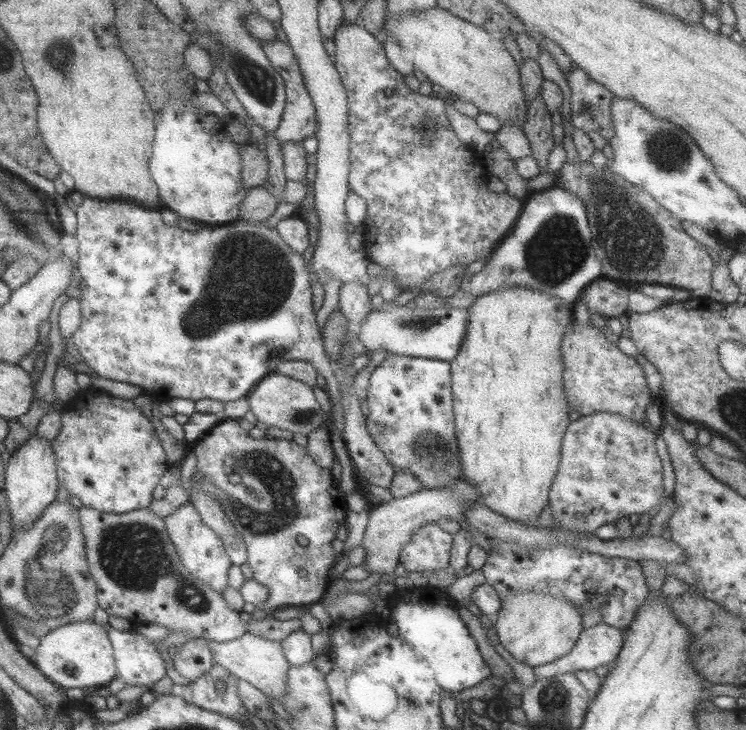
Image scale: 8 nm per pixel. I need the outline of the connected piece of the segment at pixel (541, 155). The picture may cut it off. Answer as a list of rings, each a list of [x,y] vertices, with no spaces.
[[[539,92],[533,97],[526,111],[522,131],[530,145],[530,156],[537,162],[541,174],[551,175],[544,170],[544,165],[550,150],[553,148],[550,136],[552,124],[545,103],[541,103]]]

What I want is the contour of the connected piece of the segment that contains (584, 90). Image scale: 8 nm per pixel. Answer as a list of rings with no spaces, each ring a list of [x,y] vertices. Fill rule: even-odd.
[[[581,69],[562,71],[570,88],[571,125],[583,132],[597,132],[605,141],[613,137],[613,120],[609,105],[612,94],[601,83],[595,82]]]

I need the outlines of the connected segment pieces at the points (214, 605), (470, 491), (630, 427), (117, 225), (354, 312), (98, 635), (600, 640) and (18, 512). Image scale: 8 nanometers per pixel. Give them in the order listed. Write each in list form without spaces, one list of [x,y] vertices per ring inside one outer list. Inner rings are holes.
[[[82,506],[78,508],[78,514],[86,548],[85,558],[89,566],[89,574],[93,577],[96,586],[97,605],[107,615],[115,615],[127,621],[135,618],[142,624],[153,622],[155,625],[165,627],[167,631],[185,632],[192,639],[201,638],[214,642],[228,642],[241,638],[243,634],[280,642],[291,632],[301,629],[301,620],[298,618],[274,620],[269,616],[263,620],[243,622],[239,618],[239,612],[234,612],[218,592],[211,590],[207,584],[203,584],[185,568],[167,536],[163,518],[157,516],[148,507],[123,514],[113,514]]]
[[[459,479],[453,482],[451,486],[441,487],[439,489],[421,488],[419,491],[408,494],[399,498],[386,499],[384,502],[373,506],[369,510],[368,521],[361,539],[361,548],[365,550],[365,559],[362,565],[367,568],[370,574],[391,574],[395,566],[397,566],[401,547],[409,541],[411,533],[429,522],[436,522],[441,517],[455,520],[460,529],[468,531],[474,544],[483,548],[489,553],[489,542],[487,537],[479,530],[475,530],[471,524],[465,522],[465,509],[469,503],[479,503],[479,496],[475,492],[475,488],[467,482],[467,480]]]
[[[599,412],[590,416],[580,416],[571,421],[562,436],[561,460],[555,478],[548,492],[549,508],[553,520],[559,526],[577,532],[597,530],[605,522],[615,522],[629,514],[645,515],[658,506],[663,499],[661,461],[655,452],[655,430],[647,431],[642,424],[635,424],[629,418],[617,414]]]
[[[83,197],[83,202],[81,202],[81,204],[79,204],[79,205],[78,205],[78,206],[77,206],[77,210],[75,210],[75,214],[76,214],[76,234],[75,234],[75,238],[77,238],[77,242],[78,242],[78,250],[77,250],[77,254],[78,254],[78,256],[77,256],[77,260],[78,260],[78,262],[77,262],[77,264],[75,264],[75,270],[76,270],[76,273],[77,273],[77,274],[78,274],[78,275],[80,275],[80,276],[81,276],[81,279],[83,279],[83,280],[82,280],[82,282],[81,282],[81,286],[80,286],[80,288],[81,288],[81,297],[80,297],[80,298],[79,298],[79,306],[81,306],[81,325],[79,325],[79,326],[78,326],[78,327],[77,327],[77,330],[76,330],[76,331],[75,331],[75,332],[73,332],[73,338],[72,338],[72,342],[73,342],[73,346],[75,346],[75,348],[77,348],[77,354],[79,354],[79,356],[81,356],[81,362],[82,362],[82,363],[85,363],[85,364],[86,364],[86,365],[87,365],[87,366],[88,366],[88,367],[89,367],[89,368],[91,368],[91,370],[93,370],[93,372],[95,372],[95,374],[97,374],[97,376],[101,376],[101,378],[107,378],[107,380],[116,380],[116,381],[119,381],[119,382],[126,382],[126,383],[128,383],[128,384],[131,384],[131,385],[133,385],[133,386],[138,386],[138,387],[139,387],[139,388],[142,388],[142,389],[143,389],[143,390],[142,390],[142,394],[143,394],[143,395],[148,395],[148,396],[149,396],[149,397],[150,397],[150,398],[151,398],[151,397],[157,397],[157,398],[158,398],[158,399],[159,399],[159,400],[164,400],[164,401],[166,401],[166,400],[167,400],[167,398],[168,398],[168,397],[173,397],[173,398],[187,398],[187,400],[194,400],[194,401],[196,401],[196,400],[201,400],[201,398],[211,398],[211,400],[219,400],[219,401],[221,401],[221,402],[222,402],[222,403],[225,403],[225,402],[229,402],[229,400],[237,400],[237,398],[243,398],[243,397],[245,397],[245,396],[246,396],[246,395],[247,395],[247,394],[249,394],[249,392],[250,392],[250,391],[251,391],[251,390],[252,390],[252,387],[254,387],[254,386],[255,386],[255,385],[256,385],[256,384],[257,384],[257,382],[258,382],[258,381],[259,381],[259,380],[261,380],[261,378],[263,378],[263,377],[264,377],[264,376],[265,376],[265,374],[269,374],[269,373],[271,373],[271,372],[276,372],[276,366],[277,366],[277,364],[279,364],[279,362],[281,362],[281,360],[301,360],[301,361],[305,361],[305,362],[308,362],[308,363],[309,363],[309,364],[311,364],[311,366],[313,366],[313,368],[315,368],[315,370],[316,370],[316,371],[317,371],[317,374],[318,374],[318,375],[319,375],[319,376],[323,376],[323,378],[324,378],[324,380],[325,380],[325,384],[324,384],[324,388],[323,388],[323,390],[324,390],[324,391],[325,391],[325,392],[326,392],[326,393],[327,393],[327,395],[328,395],[328,398],[329,398],[329,402],[331,402],[331,407],[332,407],[332,402],[339,402],[339,401],[340,401],[340,388],[339,388],[339,386],[338,386],[338,382],[337,382],[337,378],[335,378],[335,376],[334,376],[334,374],[333,374],[333,372],[332,372],[332,364],[331,364],[331,362],[329,362],[329,359],[328,359],[328,358],[327,358],[327,357],[325,357],[325,356],[326,356],[326,354],[325,354],[325,352],[324,352],[324,350],[323,350],[323,345],[322,345],[322,344],[321,344],[321,335],[320,335],[320,332],[319,332],[319,329],[318,329],[318,328],[317,328],[317,323],[315,323],[315,314],[314,314],[314,313],[313,313],[313,304],[312,304],[312,303],[311,303],[311,287],[310,287],[310,286],[309,286],[309,281],[310,281],[310,279],[309,279],[309,274],[308,274],[308,269],[307,269],[307,268],[305,268],[305,262],[303,262],[303,257],[302,257],[302,256],[301,256],[301,255],[300,255],[300,254],[297,254],[297,253],[293,253],[293,251],[291,251],[291,250],[289,250],[289,245],[287,245],[287,243],[285,243],[285,241],[284,241],[284,240],[283,240],[283,238],[281,238],[281,236],[279,236],[279,233],[277,233],[277,231],[276,231],[276,229],[275,229],[275,228],[272,228],[272,227],[271,227],[271,228],[269,228],[269,226],[268,226],[268,225],[266,225],[266,223],[265,223],[265,222],[264,222],[264,221],[261,221],[261,222],[255,222],[255,221],[246,221],[246,220],[241,220],[241,219],[235,219],[235,220],[234,220],[234,221],[231,221],[231,222],[230,222],[230,223],[227,223],[227,225],[225,225],[225,226],[224,226],[224,225],[216,225],[216,226],[207,226],[207,225],[204,225],[204,226],[201,226],[201,225],[200,225],[200,227],[198,227],[198,228],[197,228],[197,230],[195,230],[195,231],[193,231],[193,230],[182,230],[182,229],[180,229],[180,228],[178,228],[178,227],[177,227],[177,226],[168,226],[168,225],[166,225],[166,224],[164,224],[164,223],[163,223],[163,222],[162,222],[162,220],[161,220],[161,214],[160,214],[160,211],[161,211],[161,210],[159,210],[159,209],[149,209],[149,208],[146,208],[146,207],[143,207],[143,206],[142,206],[142,205],[137,205],[137,204],[136,204],[136,203],[133,203],[133,202],[130,202],[130,201],[121,201],[121,200],[113,200],[113,201],[103,201],[103,200],[98,200],[98,199],[93,199],[93,198],[90,198],[90,197]]]
[[[341,283],[338,289],[338,308],[353,328],[365,320],[371,309],[367,286],[359,283]]]
[[[91,620],[66,623],[39,639],[31,658],[34,666],[50,682],[69,688],[101,688],[116,678],[113,650],[105,628]]]
[[[601,622],[584,629],[568,654],[557,658],[557,661],[536,666],[533,668],[534,676],[550,678],[557,674],[593,671],[597,666],[607,666],[616,660],[622,648],[621,633],[619,629]]]
[[[33,432],[33,436],[27,442],[23,442],[23,445],[17,446],[17,450],[10,453],[4,468],[7,510],[11,516],[11,528],[12,530],[25,530],[33,526],[34,520],[41,516],[45,506],[49,506],[56,498],[59,482],[51,441],[41,440]]]

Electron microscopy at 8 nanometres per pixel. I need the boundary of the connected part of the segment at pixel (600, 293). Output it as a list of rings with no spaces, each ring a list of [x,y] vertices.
[[[601,277],[583,288],[578,301],[583,300],[589,314],[596,312],[604,318],[619,317],[629,312],[630,291],[627,288],[620,288],[608,278]]]

